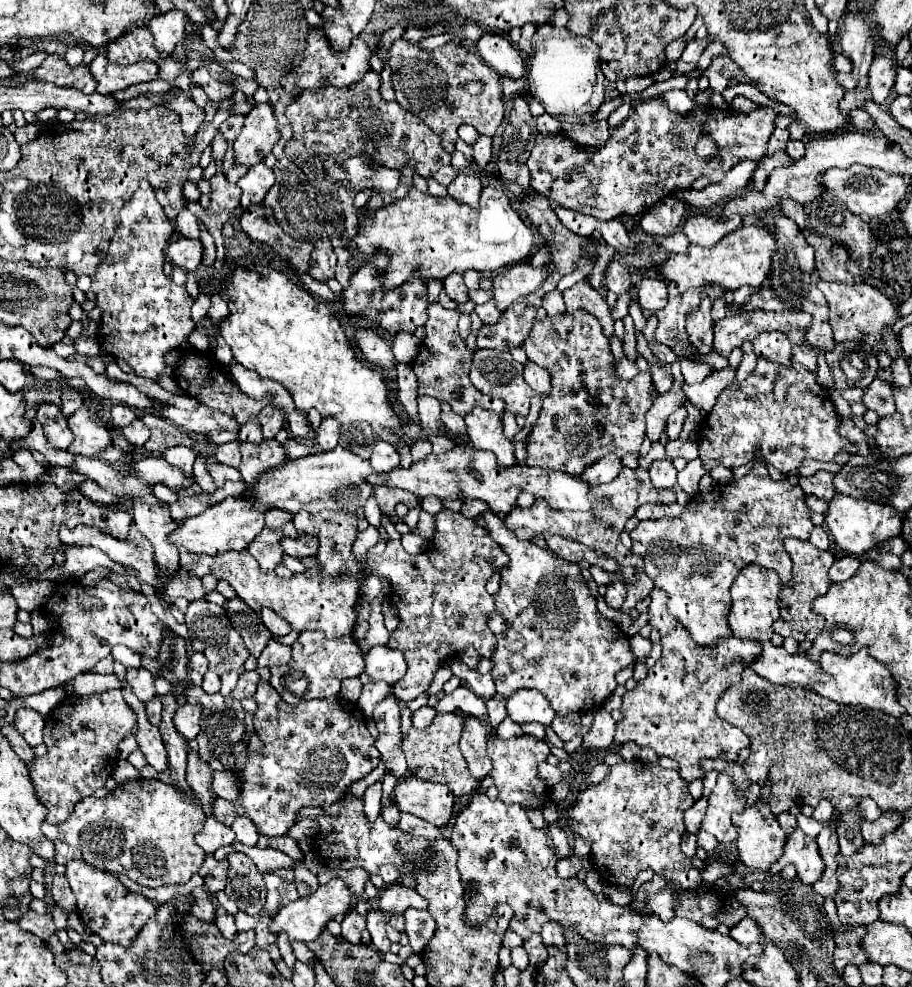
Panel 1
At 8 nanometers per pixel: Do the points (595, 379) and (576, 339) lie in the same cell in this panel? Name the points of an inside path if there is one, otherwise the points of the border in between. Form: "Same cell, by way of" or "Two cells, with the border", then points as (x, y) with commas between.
Same cell, by way of (582, 354)

